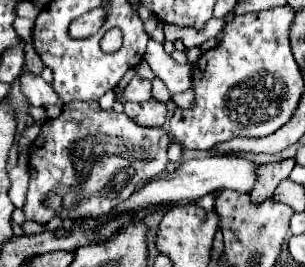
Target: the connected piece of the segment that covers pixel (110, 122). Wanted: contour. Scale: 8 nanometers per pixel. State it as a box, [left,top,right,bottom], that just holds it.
[24,102,170,224]

